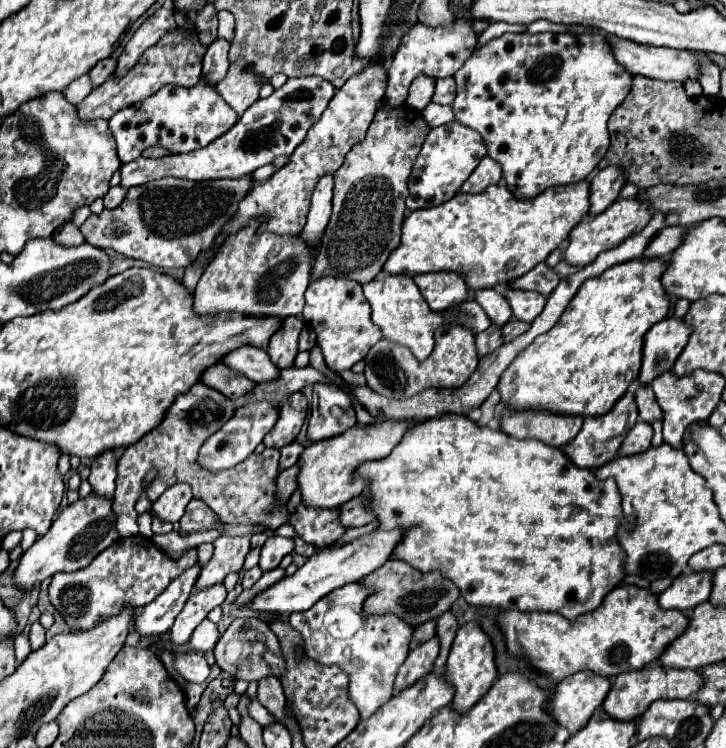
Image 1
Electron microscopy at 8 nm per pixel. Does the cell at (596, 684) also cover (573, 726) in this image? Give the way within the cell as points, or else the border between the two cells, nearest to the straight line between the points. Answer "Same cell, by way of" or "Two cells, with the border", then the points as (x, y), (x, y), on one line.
Same cell, by way of (591, 704)

